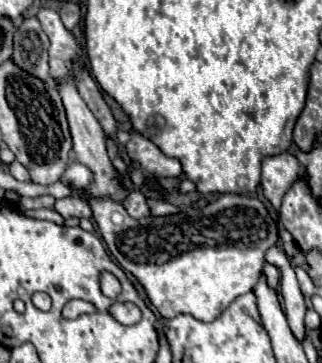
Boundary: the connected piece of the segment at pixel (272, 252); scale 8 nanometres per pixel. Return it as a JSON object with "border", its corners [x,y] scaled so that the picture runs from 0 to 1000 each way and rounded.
{"border":[[[839,680],[839,686],[832,686],[832,702],[820,702],[820,708],[826,708],[832,725],[857,730],[870,747],[876,747],[876,741],[901,741],[901,725],[894,725],[888,697],[882,697],[876,686],[863,686],[863,680]]]}

